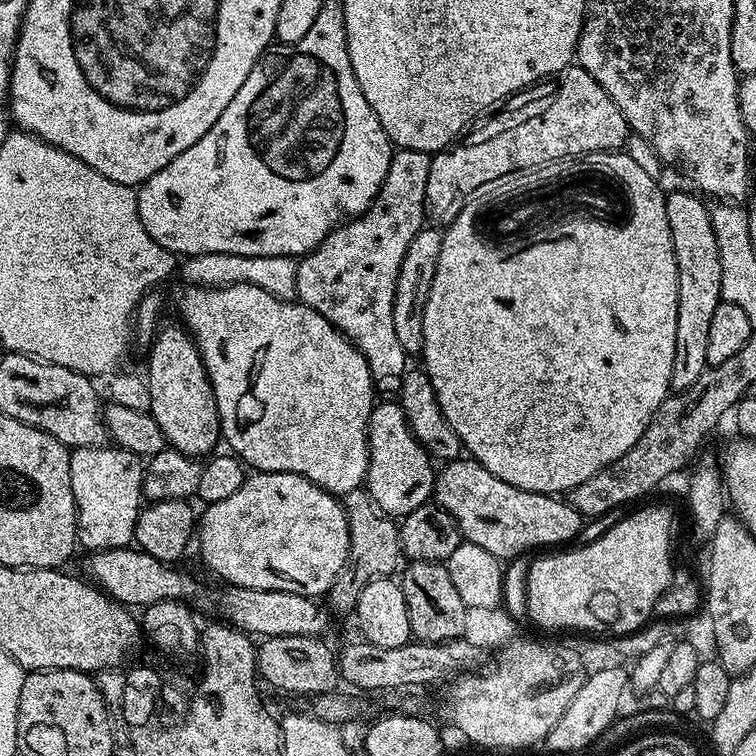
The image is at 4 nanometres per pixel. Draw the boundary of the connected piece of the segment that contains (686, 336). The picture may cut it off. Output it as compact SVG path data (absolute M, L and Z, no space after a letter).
M669 191L666 195L666 218L670 218L674 262L678 266L678 334L674 342L674 370L670 370L673 393L694 386L705 368L709 367L706 345L710 335L710 321L714 319L714 310L718 310L722 302L722 258L718 254L718 238L714 234L712 213L695 191L689 191Z

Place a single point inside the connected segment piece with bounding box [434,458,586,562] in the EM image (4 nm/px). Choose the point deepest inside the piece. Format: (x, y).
(490, 513)

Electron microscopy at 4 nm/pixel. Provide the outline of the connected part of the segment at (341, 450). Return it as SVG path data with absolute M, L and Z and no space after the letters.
M222 284L219 286L184 286L180 297L176 300L176 308L184 319L183 327L190 333L191 341L204 360L204 369L208 372L208 381L214 390L214 398L220 415L220 434L223 443L229 444L231 451L239 456L249 469L257 472L289 472L298 474L310 482L314 482L322 490L342 498L350 490L361 487L364 475L368 472L368 419L372 413L374 397L372 383L374 377L366 358L349 340L322 318L310 306L301 304L295 299L284 300L280 296L262 290L262 286L253 284Z

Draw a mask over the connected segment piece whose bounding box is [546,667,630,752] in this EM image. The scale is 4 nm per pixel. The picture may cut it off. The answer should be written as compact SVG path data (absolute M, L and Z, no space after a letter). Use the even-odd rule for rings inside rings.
M627 667L589 671L582 690L578 690L578 694L574 694L574 702L566 706L566 714L554 722L546 747L552 752L580 752L587 744L588 747L595 745L596 739L621 715L620 703L624 700L624 691L629 691L629 688L630 672Z

